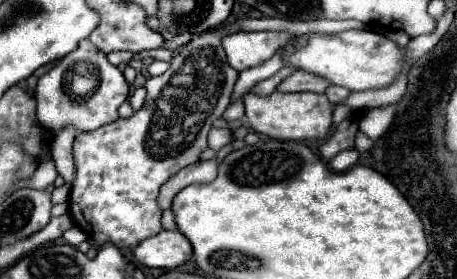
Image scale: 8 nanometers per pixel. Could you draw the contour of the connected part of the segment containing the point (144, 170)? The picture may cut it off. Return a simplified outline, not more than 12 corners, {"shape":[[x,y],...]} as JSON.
{"shape":[[195,36],[127,120],[75,136],[73,224],[97,248],[163,230],[159,186],[199,160],[237,72]]}

